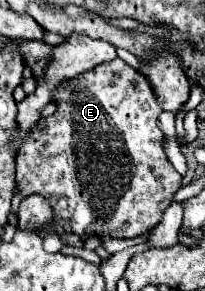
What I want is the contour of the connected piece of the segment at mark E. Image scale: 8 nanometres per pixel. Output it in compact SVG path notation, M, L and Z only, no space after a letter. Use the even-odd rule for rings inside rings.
M115 58L77 78L61 82L51 100L57 104L55 114L41 118L37 126L29 130L17 154L17 192L21 198L39 194L53 208L53 220L35 230L35 234L45 238L47 234L58 233L61 240L71 241L67 245L82 248L89 236L135 238L157 226L165 208L173 202L175 192L181 188L181 174L165 156L163 132L157 126L157 118L163 110L149 80L121 58ZM65 232L77 234L79 238L72 240Z

